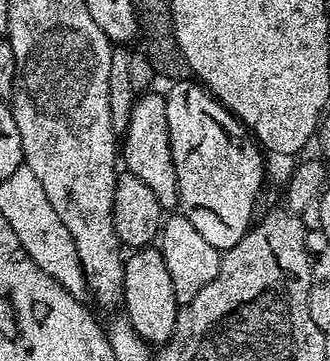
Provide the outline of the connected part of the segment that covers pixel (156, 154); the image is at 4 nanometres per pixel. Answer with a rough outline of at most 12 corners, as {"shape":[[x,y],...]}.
{"shape":[[161,92],[135,100],[120,157],[178,209],[168,107]]}

